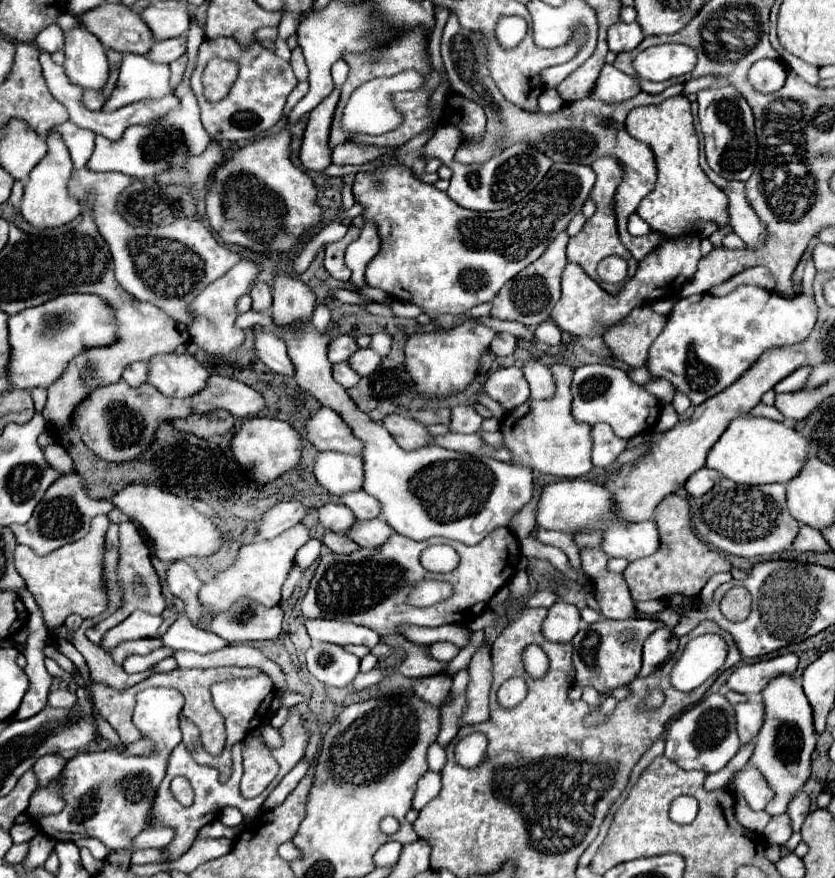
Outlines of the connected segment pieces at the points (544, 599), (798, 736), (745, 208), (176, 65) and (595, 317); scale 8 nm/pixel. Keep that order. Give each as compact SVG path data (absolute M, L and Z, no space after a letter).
M545 589L545 591L533 593L533 595L529 597L527 605L529 605L529 607L545 607L545 609L549 609L555 601L557 601L557 593L551 591L551 589Z
M777 677L763 689L765 703L765 723L757 735L757 745L751 755L751 765L757 767L769 787L775 791L775 799L766 806L769 815L781 815L787 811L787 803L791 797L803 787L807 777L811 775L811 753L815 749L817 733L813 727L813 709L793 677Z
M701 153L701 169L705 171L705 175L727 193L729 205L729 225L731 229L751 247L759 247L765 239L765 227L761 225L759 217L755 215L755 211L749 207L747 199L745 199L745 191L743 191L743 183L741 181L727 181L723 177L719 177L717 173L713 173L709 169L709 165L705 163L705 155Z
M187 55L179 57L179 59L173 61L169 67L171 67L171 85L177 87L179 81L183 81L183 69L187 67Z
M683 235L681 239L673 239L673 241L667 239L665 245L659 245L649 255L645 255L645 259L639 261L635 277L627 281L617 295L607 293L587 273L583 273L579 265L569 263L561 279L561 299L553 307L551 319L557 327L561 327L571 335L593 335L599 321L605 325L611 325L621 317L629 315L635 307L655 303L657 299L663 299L663 297L665 299L675 297L675 293L679 293L679 289L683 287L683 279L687 283L695 275L699 259L701 259L701 251L699 251L697 235Z

